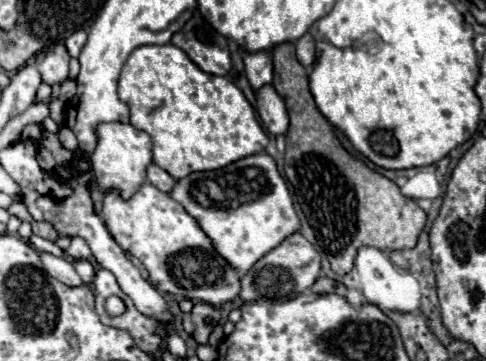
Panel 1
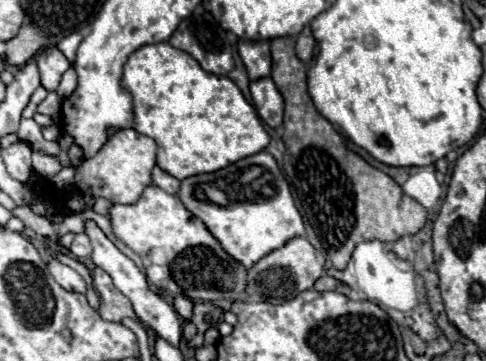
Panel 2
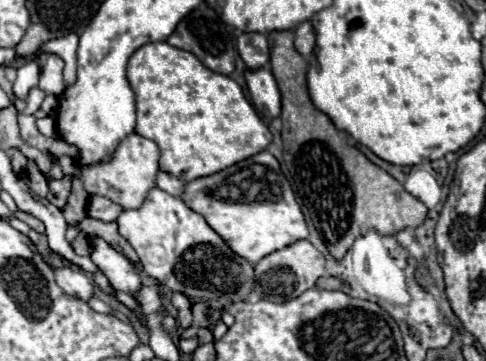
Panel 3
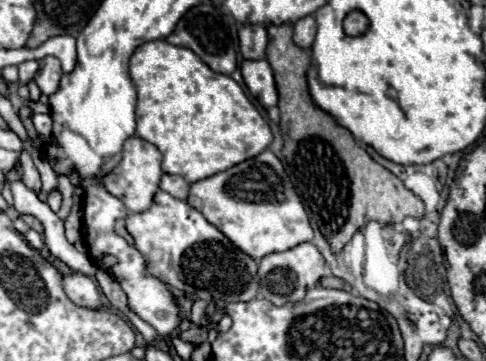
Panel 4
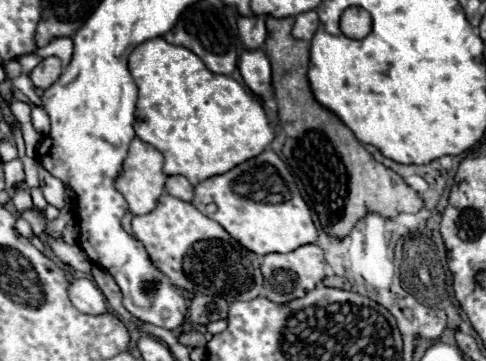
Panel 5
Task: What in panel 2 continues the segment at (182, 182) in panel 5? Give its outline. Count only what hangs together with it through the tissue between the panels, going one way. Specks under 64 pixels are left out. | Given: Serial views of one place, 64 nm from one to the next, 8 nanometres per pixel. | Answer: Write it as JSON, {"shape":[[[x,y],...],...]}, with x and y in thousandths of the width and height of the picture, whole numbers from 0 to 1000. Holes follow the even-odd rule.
{"shape":[[[317,460],[317,471],[313,471],[313,510],[325,515],[325,521],[333,521],[346,537],[362,537],[366,532],[366,515],[370,515],[370,499],[362,499],[358,488],[350,488],[333,465]]]}

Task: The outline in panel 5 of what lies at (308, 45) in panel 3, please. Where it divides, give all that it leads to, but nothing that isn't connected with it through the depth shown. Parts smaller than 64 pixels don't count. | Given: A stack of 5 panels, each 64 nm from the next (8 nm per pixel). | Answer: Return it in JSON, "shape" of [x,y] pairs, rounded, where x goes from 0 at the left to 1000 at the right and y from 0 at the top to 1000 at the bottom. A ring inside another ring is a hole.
{"shape":[[[646,28],[638,33],[626,33],[626,39],[613,39],[609,44],[609,61],[605,61],[605,78],[601,78],[601,100],[609,111],[626,111],[626,116],[638,116],[650,78],[654,78],[654,39]]]}

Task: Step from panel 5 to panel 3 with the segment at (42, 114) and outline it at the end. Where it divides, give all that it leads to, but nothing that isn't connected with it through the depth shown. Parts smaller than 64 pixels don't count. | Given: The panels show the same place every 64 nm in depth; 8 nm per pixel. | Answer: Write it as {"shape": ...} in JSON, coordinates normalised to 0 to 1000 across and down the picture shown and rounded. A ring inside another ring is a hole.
{"shape":[[[95,321],[86,332],[74,332],[74,349],[78,349],[78,360],[91,377],[115,377],[115,338],[111,338],[107,321]]]}

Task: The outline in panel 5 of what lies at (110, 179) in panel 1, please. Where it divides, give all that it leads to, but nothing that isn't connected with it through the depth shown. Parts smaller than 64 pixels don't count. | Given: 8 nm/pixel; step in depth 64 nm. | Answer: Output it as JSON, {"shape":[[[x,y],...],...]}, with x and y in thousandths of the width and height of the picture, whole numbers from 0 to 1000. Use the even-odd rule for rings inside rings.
{"shape":[[[276,382],[267,393],[263,432],[235,510],[239,510],[239,526],[259,548],[272,593],[305,593],[321,576],[321,560],[337,532],[337,499],[342,499],[342,482],[333,476],[333,449],[337,449],[337,432],[317,404],[292,393],[288,382]]]}

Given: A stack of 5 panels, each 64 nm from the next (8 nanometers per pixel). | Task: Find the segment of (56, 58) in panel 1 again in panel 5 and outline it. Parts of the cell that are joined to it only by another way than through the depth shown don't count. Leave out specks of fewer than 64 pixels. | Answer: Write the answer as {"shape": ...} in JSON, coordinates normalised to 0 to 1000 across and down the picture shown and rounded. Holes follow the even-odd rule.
{"shape":[[[115,155],[91,161],[66,199],[62,199],[62,222],[70,233],[70,244],[78,249],[99,249],[128,205],[128,172]]]}

